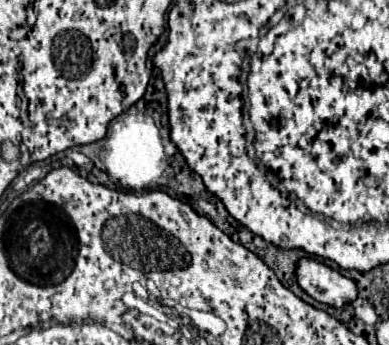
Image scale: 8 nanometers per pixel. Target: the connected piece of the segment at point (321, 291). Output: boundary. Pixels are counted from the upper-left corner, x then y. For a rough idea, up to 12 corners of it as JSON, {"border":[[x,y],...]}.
{"border":[[301,257],[299,287],[319,303],[343,307],[357,287],[317,259]]}

